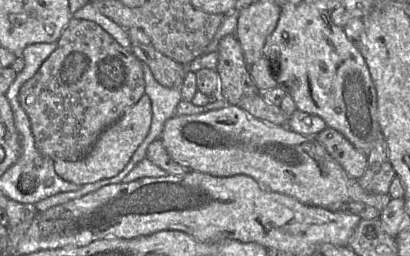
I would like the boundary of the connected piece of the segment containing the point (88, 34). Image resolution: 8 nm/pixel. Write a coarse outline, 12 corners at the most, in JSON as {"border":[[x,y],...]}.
{"border":[[71,17],[19,91],[38,151],[85,157],[142,63]]}

